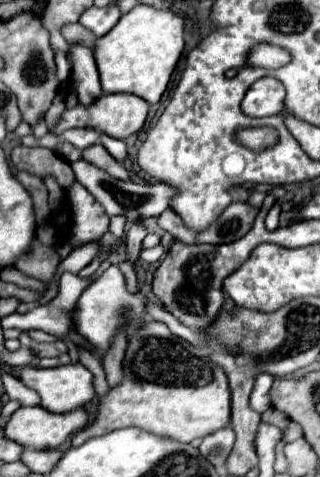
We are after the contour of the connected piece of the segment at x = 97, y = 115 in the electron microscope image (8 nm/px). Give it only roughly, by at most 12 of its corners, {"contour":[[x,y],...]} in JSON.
{"contour":[[102,95],[60,115],[52,133],[92,127],[116,139],[142,129],[148,101]]}

